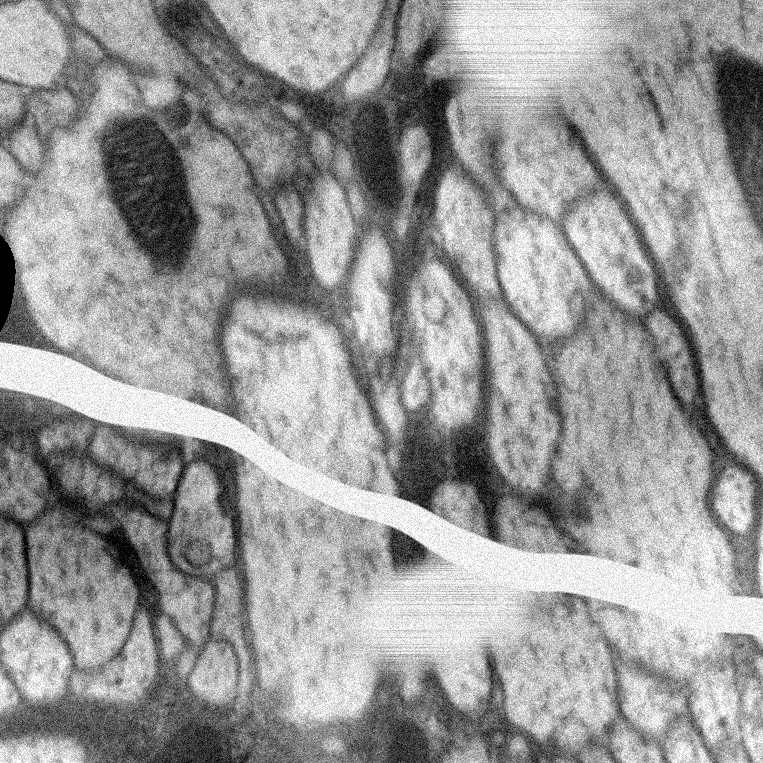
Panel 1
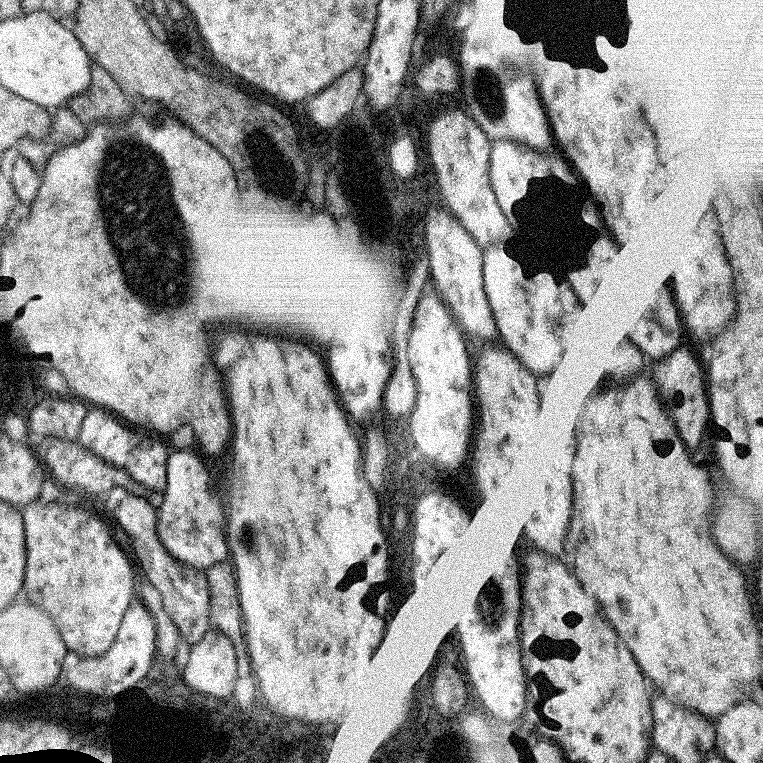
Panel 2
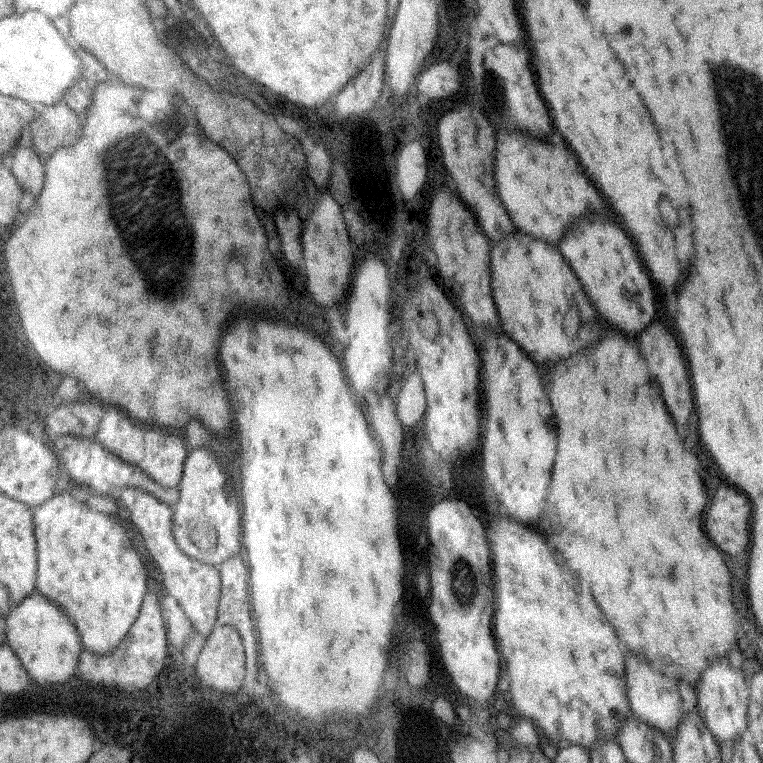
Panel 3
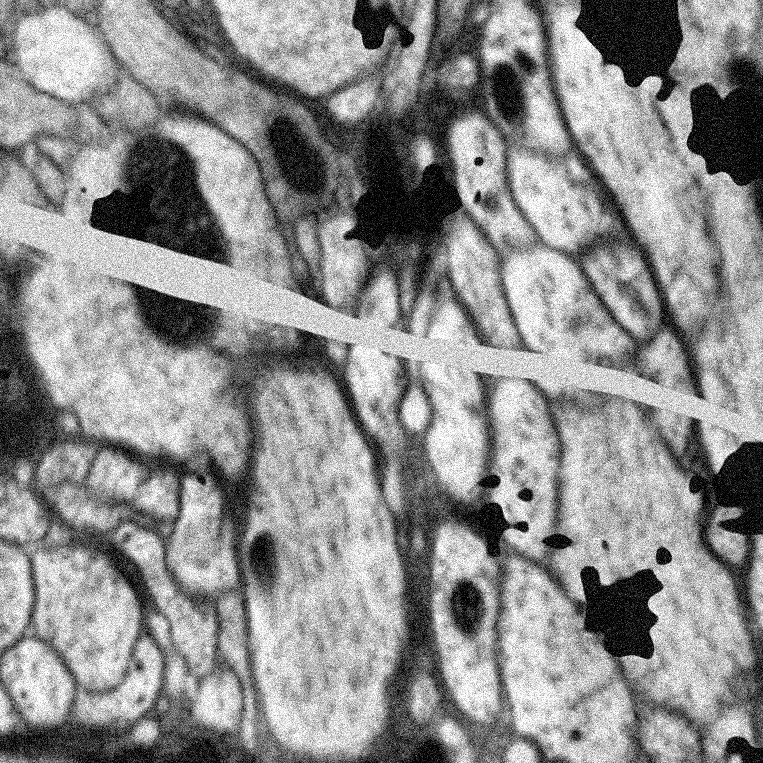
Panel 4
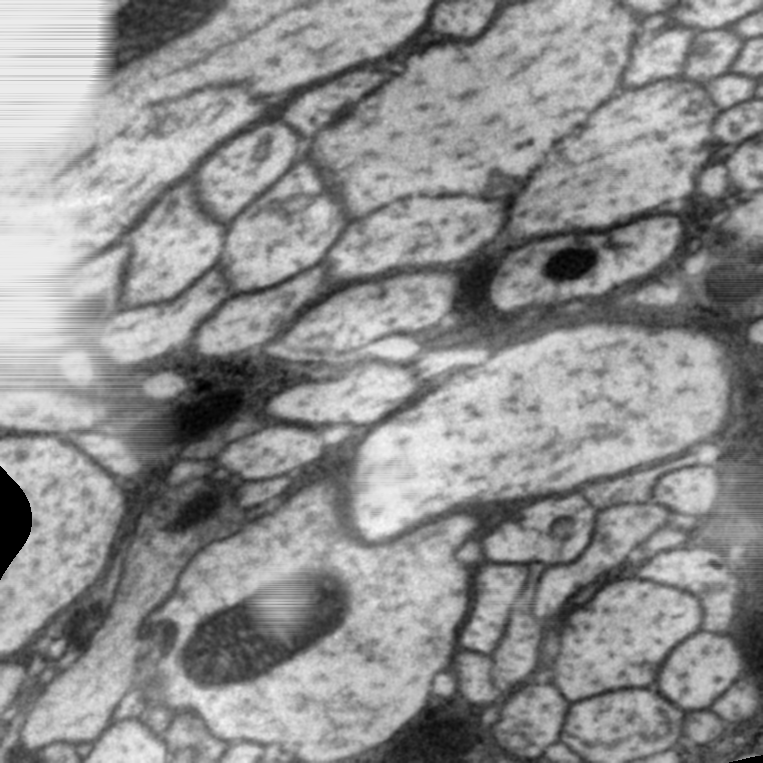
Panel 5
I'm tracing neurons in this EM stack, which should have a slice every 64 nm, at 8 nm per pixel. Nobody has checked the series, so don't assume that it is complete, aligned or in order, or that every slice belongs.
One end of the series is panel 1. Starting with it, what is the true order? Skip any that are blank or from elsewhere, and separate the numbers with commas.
1, 3, 5, 2, 4

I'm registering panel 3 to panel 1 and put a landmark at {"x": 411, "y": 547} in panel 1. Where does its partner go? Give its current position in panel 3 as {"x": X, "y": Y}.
{"x": 416, "y": 533}

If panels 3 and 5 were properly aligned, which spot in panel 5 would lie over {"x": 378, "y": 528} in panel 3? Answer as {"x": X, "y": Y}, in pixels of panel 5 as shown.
{"x": 527, "y": 361}

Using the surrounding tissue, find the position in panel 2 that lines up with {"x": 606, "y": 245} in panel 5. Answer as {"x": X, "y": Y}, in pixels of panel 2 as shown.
{"x": 502, "y": 639}

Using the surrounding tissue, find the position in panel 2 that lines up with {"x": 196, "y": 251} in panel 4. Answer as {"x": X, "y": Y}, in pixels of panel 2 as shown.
{"x": 170, "y": 259}

